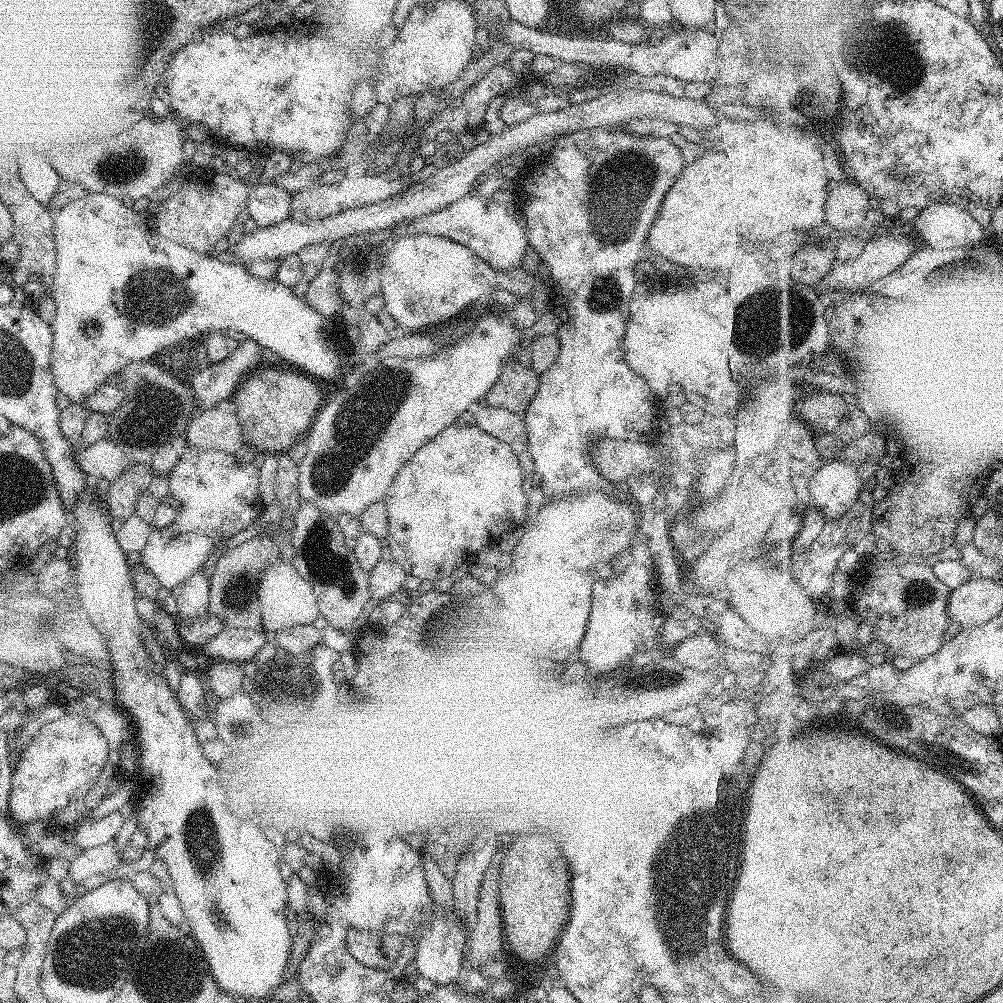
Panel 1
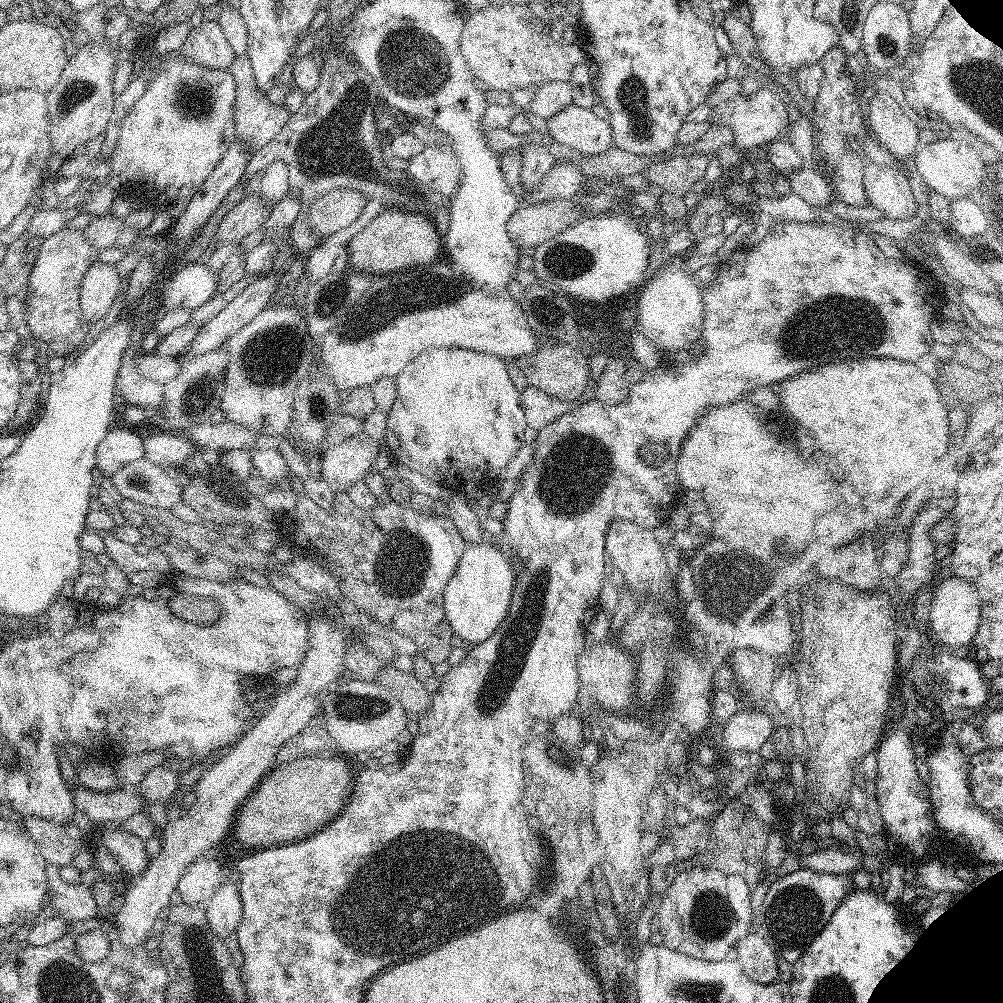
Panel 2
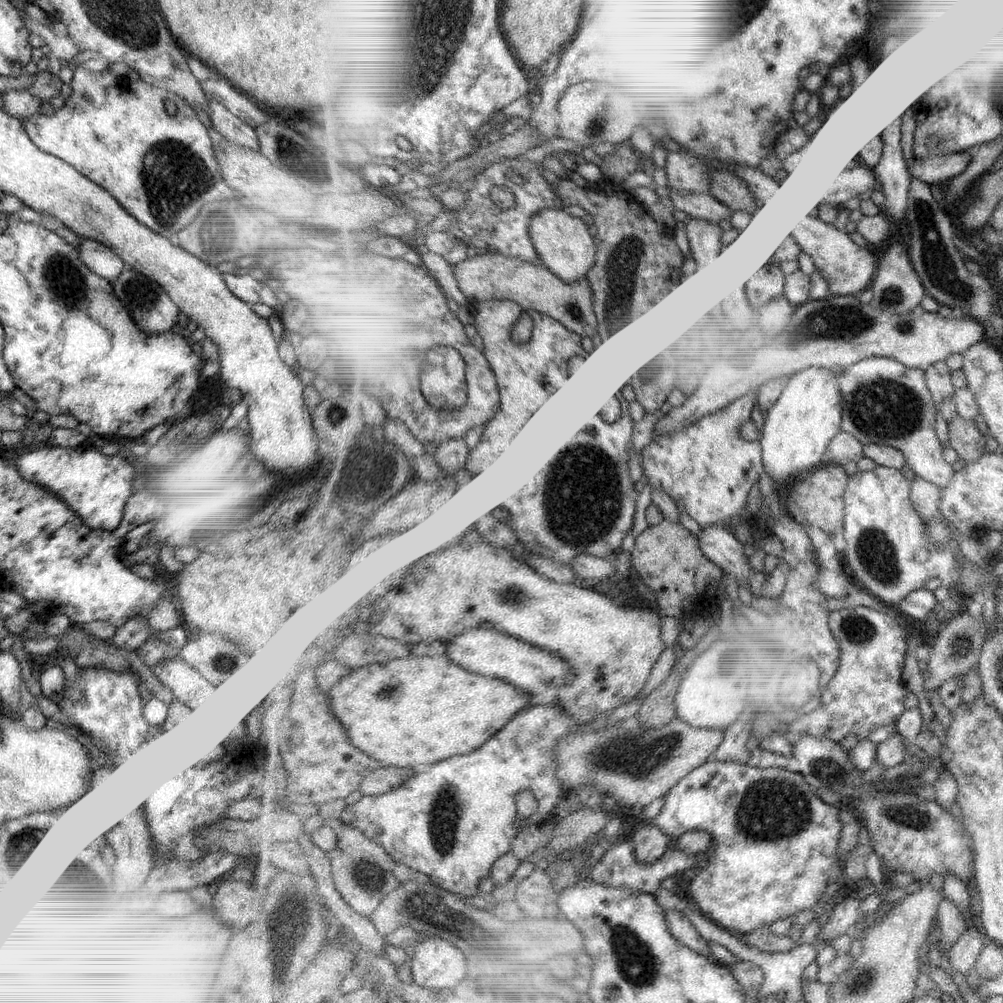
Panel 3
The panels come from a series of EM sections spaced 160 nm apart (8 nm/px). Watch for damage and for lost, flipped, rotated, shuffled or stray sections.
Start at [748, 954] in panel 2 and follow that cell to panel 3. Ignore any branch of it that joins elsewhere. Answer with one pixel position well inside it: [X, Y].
[101, 260]

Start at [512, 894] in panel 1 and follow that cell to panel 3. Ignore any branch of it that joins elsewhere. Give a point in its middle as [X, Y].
[542, 3]

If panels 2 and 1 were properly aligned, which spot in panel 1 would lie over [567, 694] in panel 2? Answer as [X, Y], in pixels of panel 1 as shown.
[670, 628]

